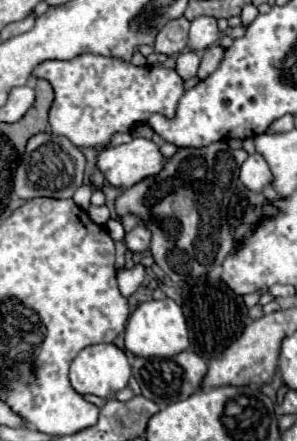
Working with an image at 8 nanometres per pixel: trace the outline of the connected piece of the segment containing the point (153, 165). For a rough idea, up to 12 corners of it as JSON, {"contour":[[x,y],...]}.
{"contour":[[147,138],[107,146],[95,168],[111,186],[129,188],[165,164]]}

